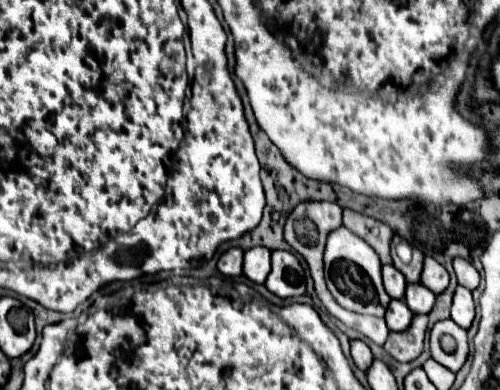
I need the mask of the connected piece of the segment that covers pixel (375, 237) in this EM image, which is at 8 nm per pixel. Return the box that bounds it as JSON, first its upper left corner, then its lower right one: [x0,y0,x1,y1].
[344,209,394,263]

